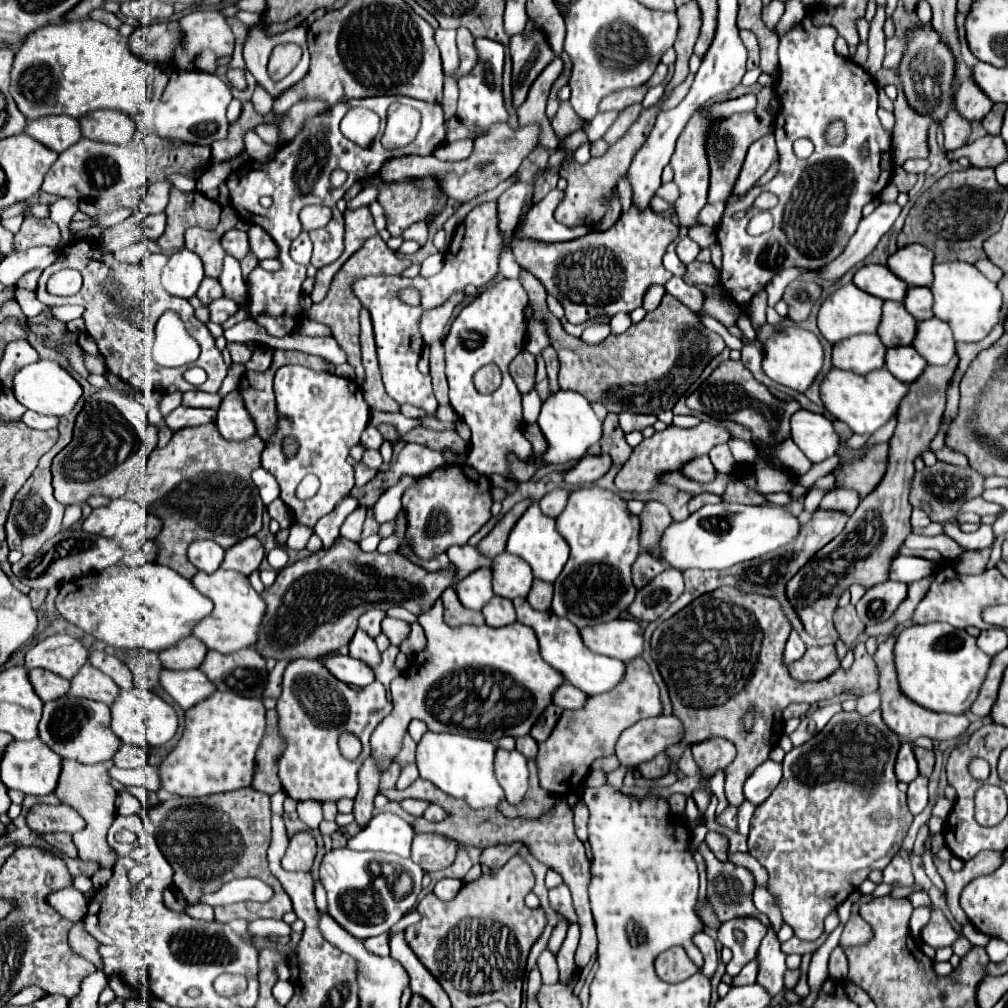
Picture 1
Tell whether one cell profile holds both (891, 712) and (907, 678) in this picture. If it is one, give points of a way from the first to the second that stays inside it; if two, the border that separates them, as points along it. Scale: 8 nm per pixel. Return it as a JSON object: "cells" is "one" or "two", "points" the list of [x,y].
{"cells":"two","points":[[895,635],[893,666],[895,666],[897,686],[901,694],[907,696],[910,701],[917,703],[920,707],[925,707],[936,713],[968,714]]}

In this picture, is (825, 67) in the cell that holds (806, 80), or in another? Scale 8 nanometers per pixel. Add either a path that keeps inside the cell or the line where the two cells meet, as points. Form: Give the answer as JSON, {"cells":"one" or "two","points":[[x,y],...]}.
{"cells":"one","points":[[806,86]]}

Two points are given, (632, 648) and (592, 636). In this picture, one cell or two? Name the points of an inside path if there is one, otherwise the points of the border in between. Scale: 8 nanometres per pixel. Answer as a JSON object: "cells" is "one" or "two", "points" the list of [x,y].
{"cells":"one","points":[[615,629]]}

